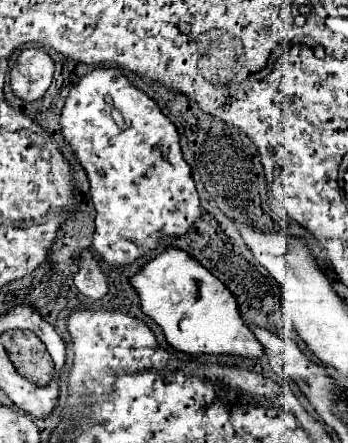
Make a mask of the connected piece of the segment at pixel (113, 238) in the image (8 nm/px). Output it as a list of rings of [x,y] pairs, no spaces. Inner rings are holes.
[[[93,69],[91,73],[87,73],[67,95],[67,101],[65,101],[65,107],[63,107],[63,113],[61,113],[61,127],[63,127],[63,139],[73,147],[77,159],[81,161],[81,165],[85,167],[87,171],[87,177],[89,177],[89,183],[91,183],[91,199],[93,199],[93,205],[95,205],[95,235],[93,235],[93,245],[91,245],[91,253],[101,259],[103,263],[111,265],[111,267],[125,267],[125,265],[131,265],[133,261],[137,261],[139,257],[147,255],[151,249],[155,249],[163,237],[183,237],[191,227],[193,223],[201,217],[199,213],[199,197],[197,197],[197,189],[195,189],[195,181],[191,177],[191,167],[185,163],[183,159],[183,153],[181,153],[181,147],[179,147],[179,133],[177,133],[177,127],[161,113],[161,109],[157,107],[157,103],[153,99],[149,99],[143,91],[139,91],[137,87],[133,87],[125,75],[121,75],[121,71],[117,69]],[[117,109],[123,113],[123,119],[127,123],[129,129],[121,131],[117,129],[113,117],[111,117],[111,111]]]

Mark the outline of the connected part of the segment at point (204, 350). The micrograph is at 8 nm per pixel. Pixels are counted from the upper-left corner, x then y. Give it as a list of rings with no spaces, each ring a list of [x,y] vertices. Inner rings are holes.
[[[167,249],[149,261],[133,279],[131,285],[139,293],[141,309],[165,333],[169,345],[187,355],[233,355],[247,359],[265,357],[263,345],[251,327],[239,315],[239,307],[231,291],[211,275],[193,257],[181,249]]]

